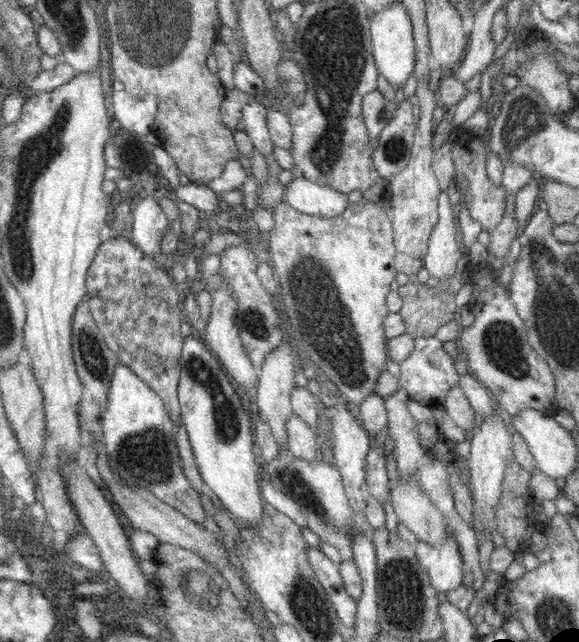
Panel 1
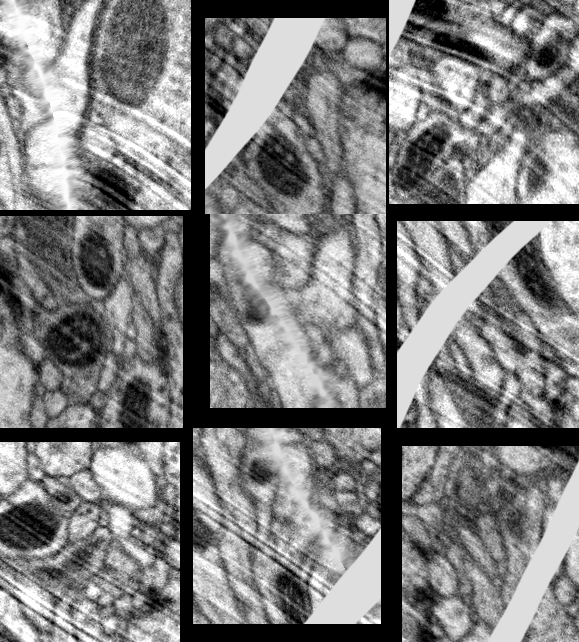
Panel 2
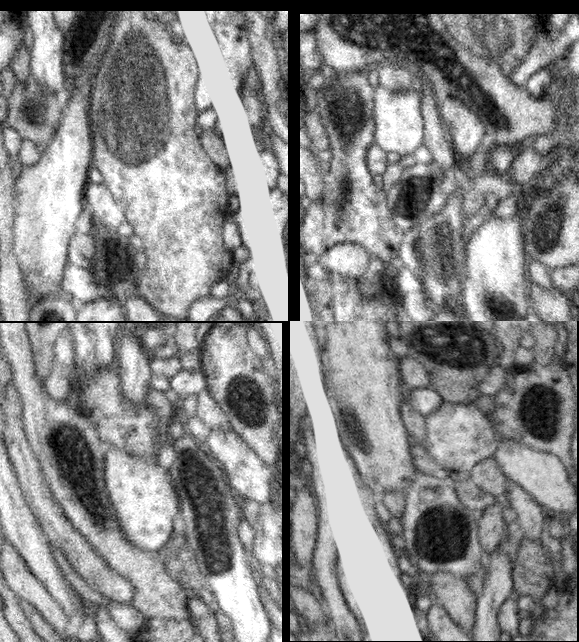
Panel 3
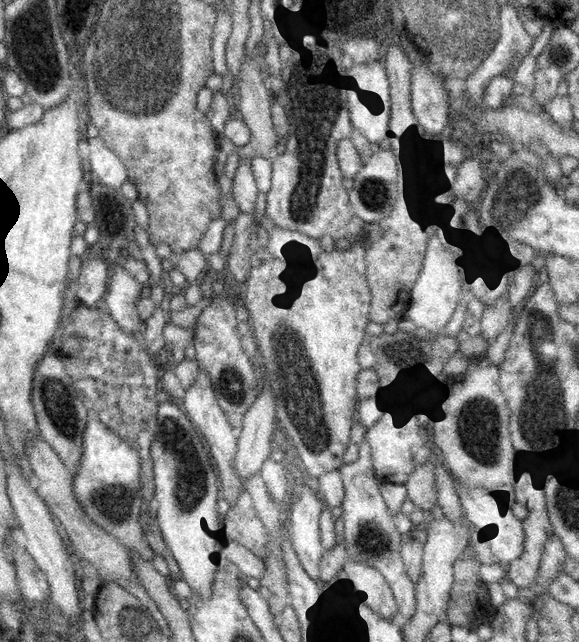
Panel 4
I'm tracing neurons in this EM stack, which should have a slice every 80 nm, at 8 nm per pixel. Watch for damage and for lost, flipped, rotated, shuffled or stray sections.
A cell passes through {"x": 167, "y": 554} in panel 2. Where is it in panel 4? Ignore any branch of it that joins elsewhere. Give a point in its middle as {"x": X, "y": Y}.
{"x": 552, "y": 556}

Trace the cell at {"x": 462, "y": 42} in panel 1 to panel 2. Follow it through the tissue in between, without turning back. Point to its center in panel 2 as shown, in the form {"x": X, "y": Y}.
{"x": 460, "y": 86}

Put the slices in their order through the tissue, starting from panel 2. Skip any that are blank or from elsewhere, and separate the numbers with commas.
2, 3, 4, 1

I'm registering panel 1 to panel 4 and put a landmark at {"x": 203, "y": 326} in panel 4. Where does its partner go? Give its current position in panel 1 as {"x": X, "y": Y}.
{"x": 225, "y": 260}

